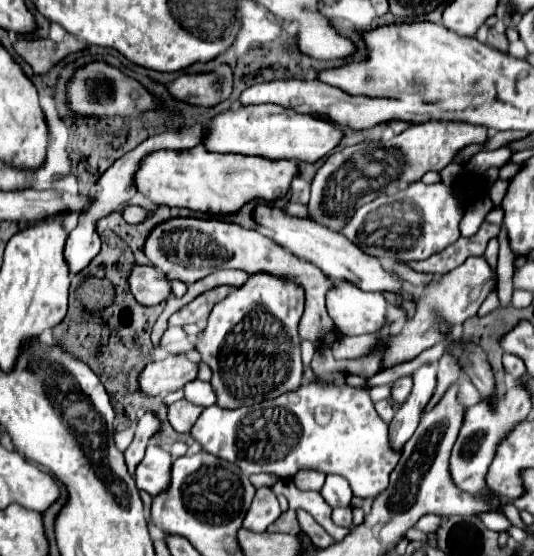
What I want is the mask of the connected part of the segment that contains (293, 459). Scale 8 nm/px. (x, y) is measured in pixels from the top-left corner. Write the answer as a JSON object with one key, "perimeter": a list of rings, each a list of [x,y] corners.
{"perimeter":[[[312,382],[312,384],[302,384],[298,390],[292,390],[292,392],[286,392],[278,398],[272,398],[272,400],[264,400],[260,404],[252,404],[252,406],[240,406],[240,408],[234,408],[234,410],[226,410],[226,408],[220,408],[220,406],[208,406],[202,416],[198,418],[198,422],[194,424],[192,428],[192,436],[194,440],[198,440],[202,444],[202,448],[222,460],[228,460],[228,462],[234,462],[244,474],[258,474],[258,472],[268,472],[268,474],[276,474],[278,478],[282,480],[290,480],[294,478],[294,474],[298,470],[304,470],[304,468],[312,468],[312,470],[318,470],[318,472],[324,472],[324,474],[340,474],[344,476],[348,482],[350,482],[350,488],[354,492],[354,496],[358,498],[364,498],[364,500],[374,500],[380,492],[384,492],[388,488],[388,478],[390,478],[390,472],[396,468],[398,460],[400,460],[400,454],[402,450],[394,450],[390,440],[388,440],[388,424],[376,414],[374,410],[374,404],[368,396],[366,390],[362,388],[352,388],[348,384],[322,384],[322,382]]]}

